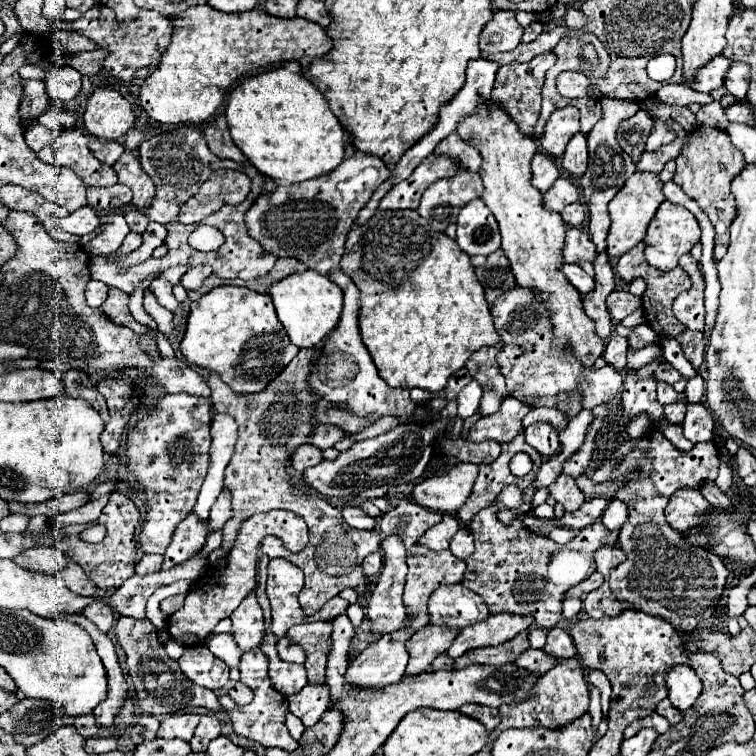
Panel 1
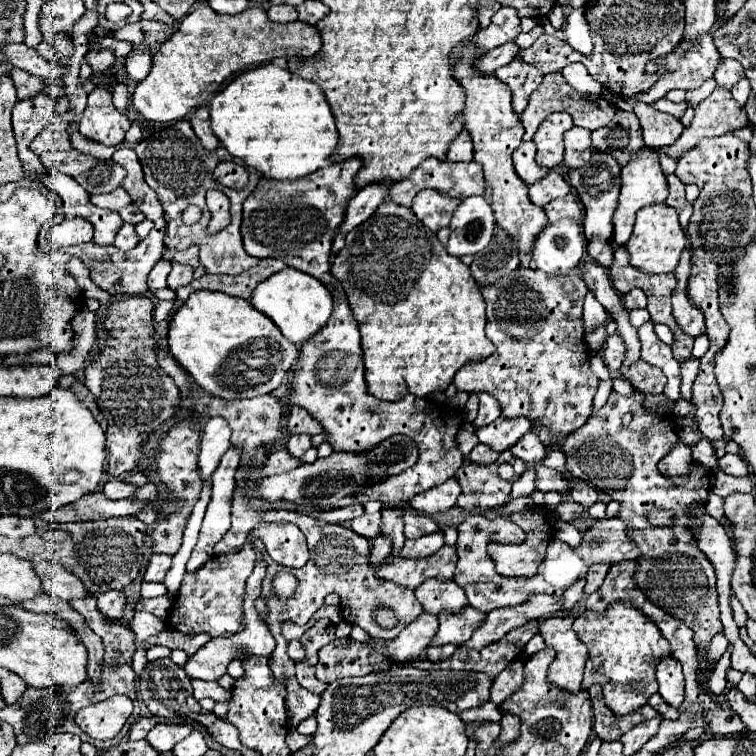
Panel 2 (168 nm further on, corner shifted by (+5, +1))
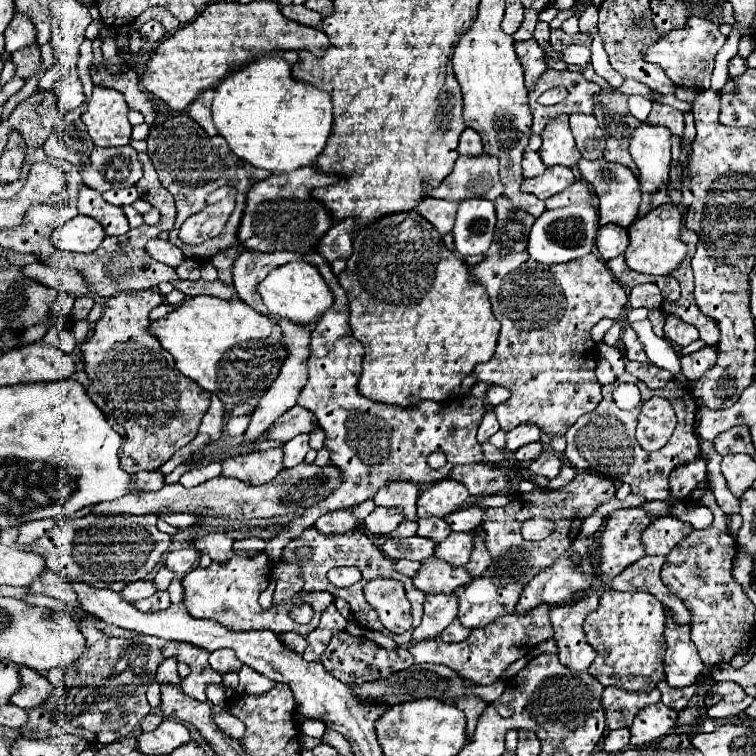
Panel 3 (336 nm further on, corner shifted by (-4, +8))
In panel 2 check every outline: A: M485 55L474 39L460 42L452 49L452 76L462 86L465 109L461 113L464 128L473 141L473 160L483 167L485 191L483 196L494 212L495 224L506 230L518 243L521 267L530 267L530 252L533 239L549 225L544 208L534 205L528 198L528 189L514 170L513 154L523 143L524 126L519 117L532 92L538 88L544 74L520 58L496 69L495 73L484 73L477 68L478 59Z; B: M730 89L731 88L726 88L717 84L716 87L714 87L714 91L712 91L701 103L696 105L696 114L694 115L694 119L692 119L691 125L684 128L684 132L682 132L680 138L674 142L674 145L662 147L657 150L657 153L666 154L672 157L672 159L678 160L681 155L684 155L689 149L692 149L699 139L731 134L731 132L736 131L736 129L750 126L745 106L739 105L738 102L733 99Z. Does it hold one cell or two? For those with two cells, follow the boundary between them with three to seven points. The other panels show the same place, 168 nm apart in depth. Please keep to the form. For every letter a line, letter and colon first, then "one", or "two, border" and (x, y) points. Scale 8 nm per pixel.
A: two, border (495, 73), (510, 91), (511, 106), (518, 116)
B: one

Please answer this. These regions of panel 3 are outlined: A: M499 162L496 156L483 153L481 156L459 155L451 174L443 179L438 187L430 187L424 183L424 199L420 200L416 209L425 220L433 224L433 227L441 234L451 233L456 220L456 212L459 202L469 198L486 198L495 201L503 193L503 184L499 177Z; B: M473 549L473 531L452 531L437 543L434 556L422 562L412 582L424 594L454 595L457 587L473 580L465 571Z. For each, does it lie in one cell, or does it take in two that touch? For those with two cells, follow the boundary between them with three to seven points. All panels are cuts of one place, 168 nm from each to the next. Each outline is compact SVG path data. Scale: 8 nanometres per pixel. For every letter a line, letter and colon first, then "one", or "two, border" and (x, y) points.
A: two, border (426, 195), (454, 200), (458, 203)
B: two, border (433, 557), (443, 559), (450, 565), (464, 567)

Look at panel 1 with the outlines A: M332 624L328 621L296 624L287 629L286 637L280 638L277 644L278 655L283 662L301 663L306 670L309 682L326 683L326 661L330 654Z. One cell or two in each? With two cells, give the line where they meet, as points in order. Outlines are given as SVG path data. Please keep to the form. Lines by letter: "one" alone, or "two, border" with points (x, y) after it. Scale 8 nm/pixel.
A: two, border (286, 636), (304, 651), (305, 659), (303, 664)

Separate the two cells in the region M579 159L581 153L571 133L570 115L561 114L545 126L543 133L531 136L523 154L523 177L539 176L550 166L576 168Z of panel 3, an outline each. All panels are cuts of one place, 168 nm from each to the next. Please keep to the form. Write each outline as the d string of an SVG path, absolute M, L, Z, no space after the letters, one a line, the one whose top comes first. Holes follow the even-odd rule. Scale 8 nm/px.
M569 114L553 118L540 135L542 139L540 158L545 166L561 165L561 167L576 168L581 153L571 133Z
M532 135L525 147L522 160L522 172L525 179L539 176L548 168L540 158L541 143L541 135Z

